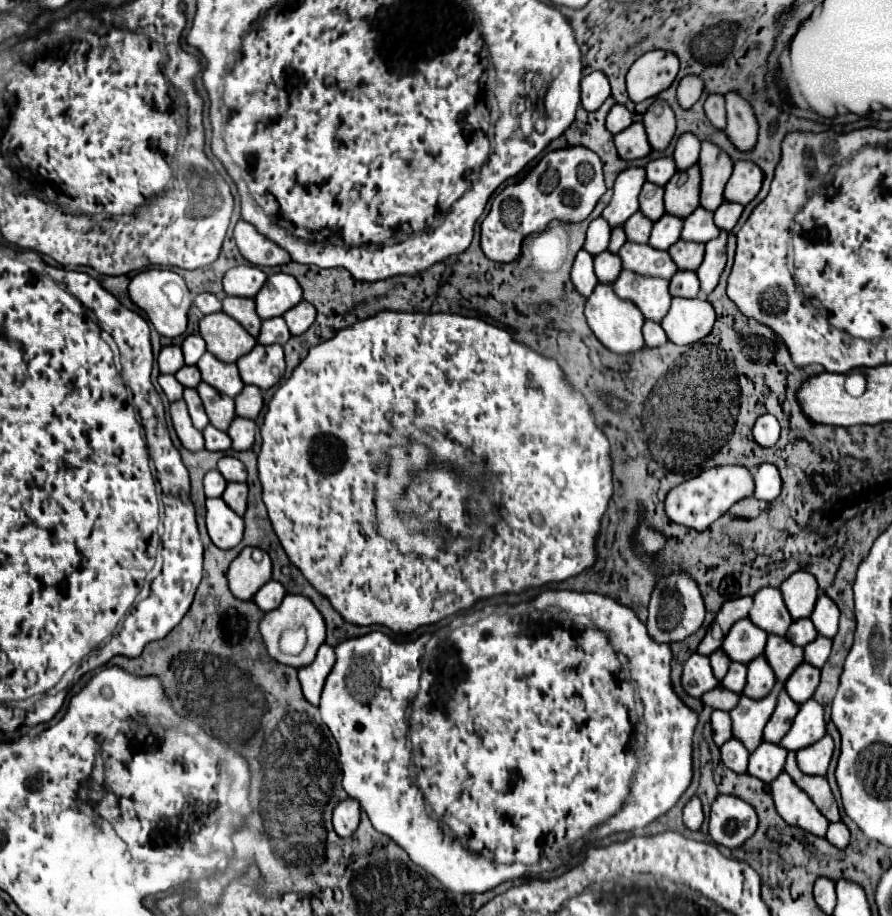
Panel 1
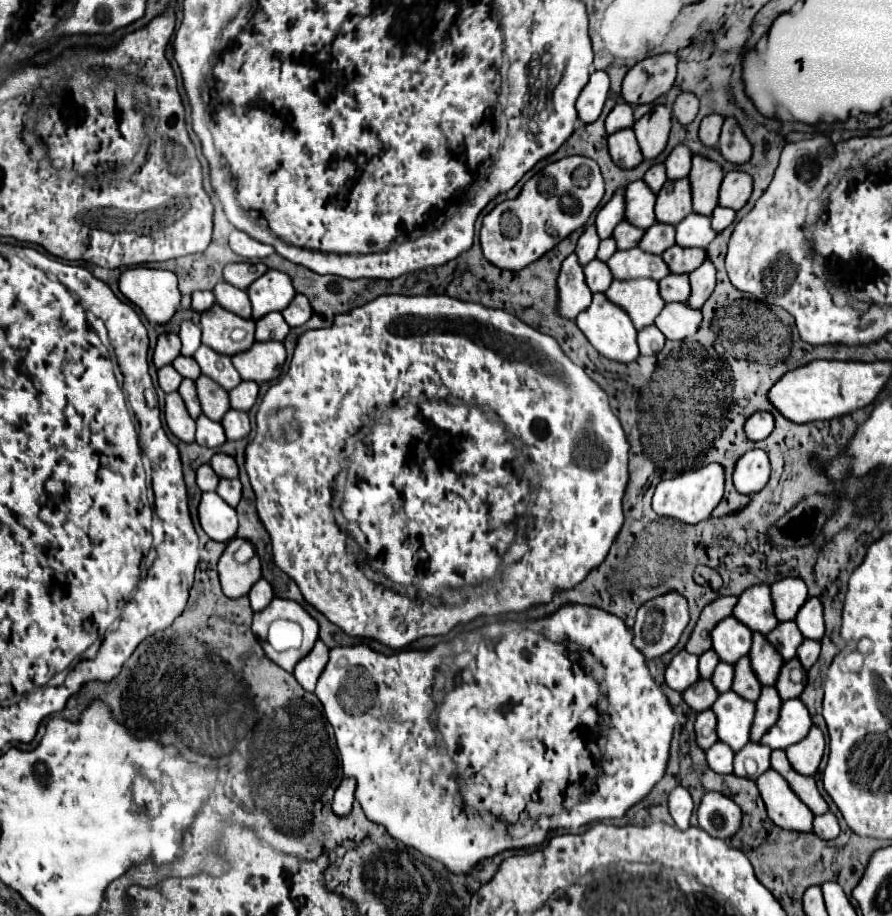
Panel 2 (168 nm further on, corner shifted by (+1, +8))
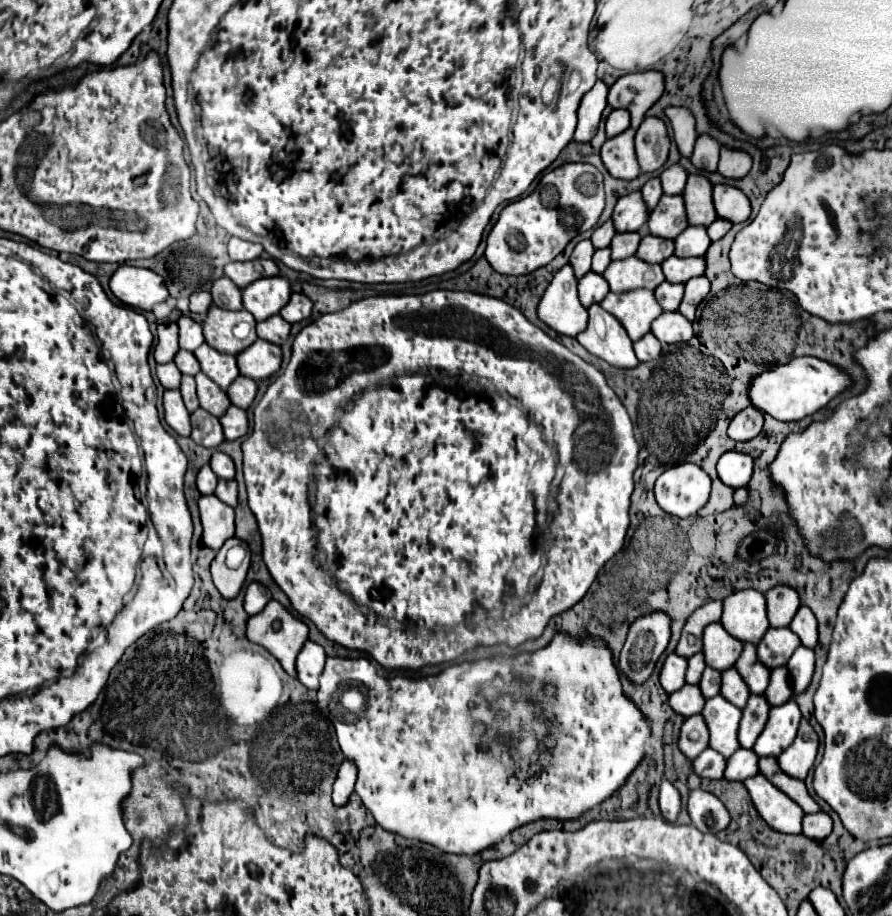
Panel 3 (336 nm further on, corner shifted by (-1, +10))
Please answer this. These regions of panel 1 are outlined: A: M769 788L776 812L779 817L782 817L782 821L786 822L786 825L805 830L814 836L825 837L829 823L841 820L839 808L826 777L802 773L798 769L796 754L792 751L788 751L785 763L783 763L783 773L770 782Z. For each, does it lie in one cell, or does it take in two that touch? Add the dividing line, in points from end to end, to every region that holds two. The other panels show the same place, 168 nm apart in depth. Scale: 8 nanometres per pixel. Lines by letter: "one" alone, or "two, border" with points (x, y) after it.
A: two, border (783, 773), (809, 798), (829, 822)

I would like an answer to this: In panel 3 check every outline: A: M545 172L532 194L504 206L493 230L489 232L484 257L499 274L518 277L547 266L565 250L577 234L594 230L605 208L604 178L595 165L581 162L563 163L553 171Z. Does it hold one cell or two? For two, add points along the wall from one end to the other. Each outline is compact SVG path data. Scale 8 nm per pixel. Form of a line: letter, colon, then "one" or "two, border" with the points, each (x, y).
A: one

